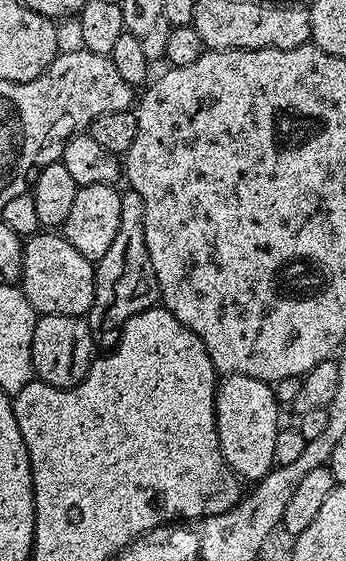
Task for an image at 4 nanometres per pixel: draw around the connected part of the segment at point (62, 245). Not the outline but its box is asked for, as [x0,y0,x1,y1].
[21,232,95,315]

